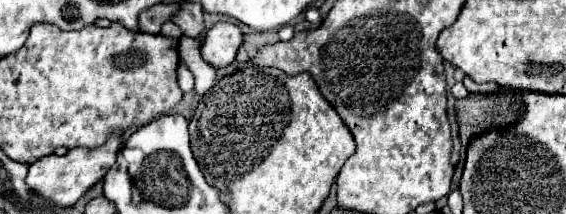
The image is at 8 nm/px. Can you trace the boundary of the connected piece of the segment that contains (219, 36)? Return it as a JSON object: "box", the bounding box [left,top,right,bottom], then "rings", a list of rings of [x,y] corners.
{"box":[200,22,242,68],"rings":[[[218,22],[206,32],[200,44],[200,54],[212,68],[224,68],[234,62],[240,46],[242,30],[232,22]]]}

